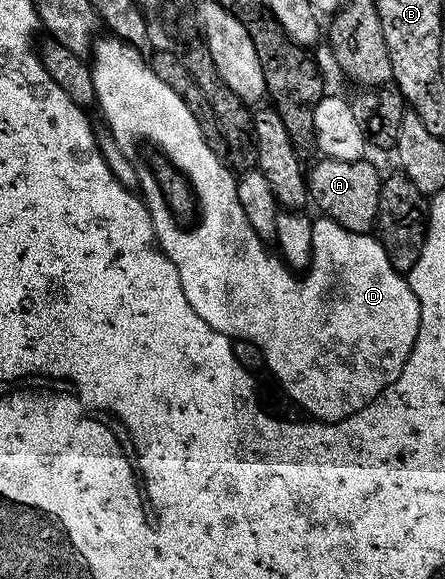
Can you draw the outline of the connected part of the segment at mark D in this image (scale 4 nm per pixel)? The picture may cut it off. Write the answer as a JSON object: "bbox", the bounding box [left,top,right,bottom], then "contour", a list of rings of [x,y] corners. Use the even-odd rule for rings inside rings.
{"bbox":[91,36,421,423],"contour":[[[98,36],[91,50],[95,105],[97,109],[101,108],[109,124],[106,125],[108,132],[113,134],[120,149],[132,151],[136,145],[149,140],[155,148],[166,153],[162,154],[181,170],[185,180],[193,187],[201,218],[197,225],[184,229],[181,226],[184,224],[169,209],[156,180],[142,180],[139,185],[149,209],[155,244],[167,255],[167,259],[171,259],[171,263],[175,263],[187,303],[191,303],[195,315],[199,315],[215,331],[224,333],[230,339],[249,340],[259,347],[265,356],[268,372],[277,376],[278,383],[289,392],[290,399],[302,405],[310,418],[332,423],[355,415],[400,375],[411,355],[411,347],[415,347],[421,322],[415,291],[411,291],[408,280],[391,263],[376,236],[347,231],[347,227],[324,215],[313,221],[313,257],[309,260],[305,282],[301,285],[297,278],[300,276],[284,264],[276,252],[269,253],[265,246],[268,244],[255,231],[255,227],[251,227],[239,203],[234,170],[217,157],[211,147],[207,147],[207,139],[203,139],[203,131],[195,115],[191,115],[191,107],[187,107],[187,103],[183,103],[183,99],[175,95],[175,91],[171,91],[159,75],[155,75],[152,64],[145,56],[142,50],[120,41],[118,37]],[[301,373],[309,384],[309,393],[301,393]]]}

